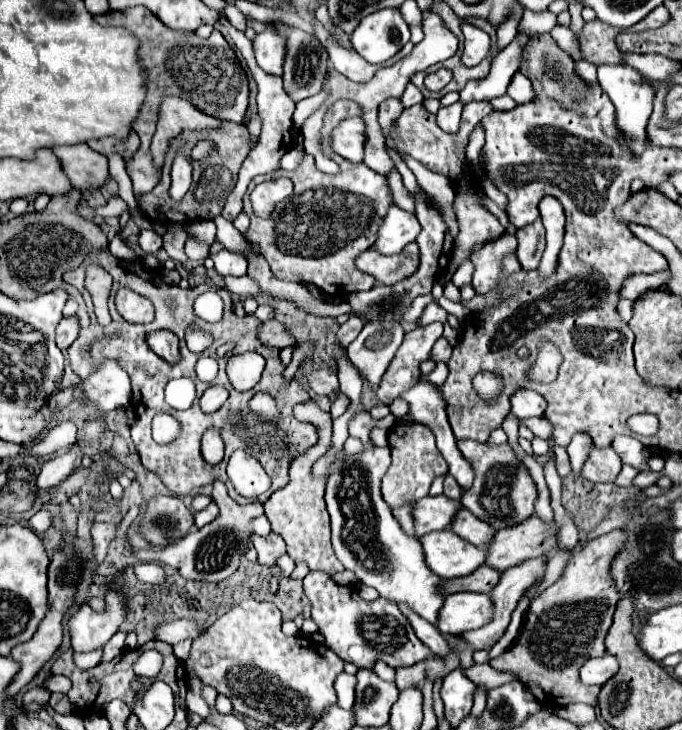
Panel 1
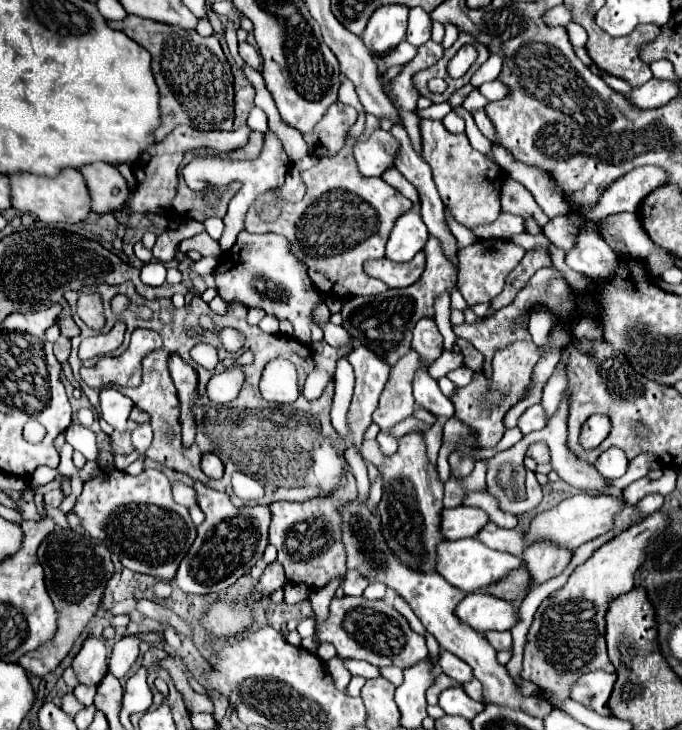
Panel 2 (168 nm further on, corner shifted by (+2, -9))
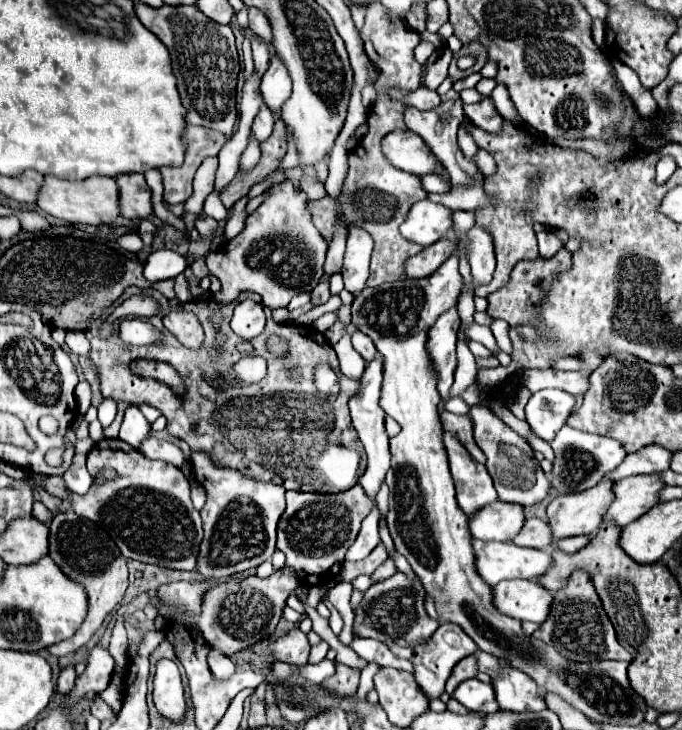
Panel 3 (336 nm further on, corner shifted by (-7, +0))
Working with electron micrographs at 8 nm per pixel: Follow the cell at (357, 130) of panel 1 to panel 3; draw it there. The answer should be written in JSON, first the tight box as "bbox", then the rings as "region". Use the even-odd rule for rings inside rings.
{"bbox":[383,131,437,175],"region":[[[393,131],[383,139],[383,153],[389,163],[413,175],[429,175],[437,171],[437,157],[425,141],[413,131]]]}

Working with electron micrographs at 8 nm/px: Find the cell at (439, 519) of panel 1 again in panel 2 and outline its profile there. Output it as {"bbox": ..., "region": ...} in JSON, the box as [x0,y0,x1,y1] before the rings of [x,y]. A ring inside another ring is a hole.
{"bbox":[440,506,488,540],"region":[[[470,506],[444,508],[440,516],[440,532],[446,540],[472,538],[484,528],[486,522],[488,514],[484,514],[480,508],[470,508]]]}

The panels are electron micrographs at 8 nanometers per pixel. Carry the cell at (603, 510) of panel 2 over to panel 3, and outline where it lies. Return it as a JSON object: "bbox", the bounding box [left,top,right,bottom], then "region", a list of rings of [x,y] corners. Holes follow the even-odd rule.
{"bbox":[603,473,665,527],"region":[[[659,473],[651,475],[633,475],[619,479],[613,485],[615,501],[611,503],[609,511],[603,515],[603,519],[615,521],[617,525],[625,527],[631,521],[645,515],[649,509],[653,509],[659,503],[659,491],[665,487]]]}

